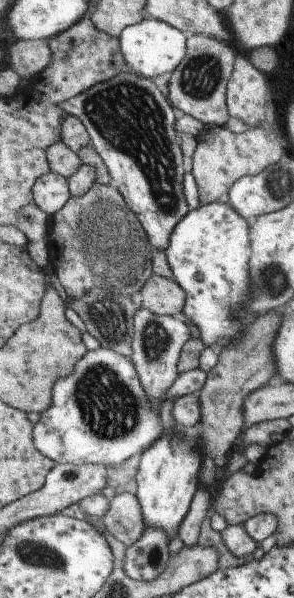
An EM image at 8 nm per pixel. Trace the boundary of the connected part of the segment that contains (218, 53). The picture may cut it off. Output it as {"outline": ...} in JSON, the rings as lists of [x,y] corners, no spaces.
{"outline":[[[189,35],[187,55],[169,78],[168,97],[173,106],[204,124],[214,124],[220,128],[226,126],[231,116],[227,105],[227,88],[234,72],[236,57],[236,52],[220,39],[206,35]]]}

